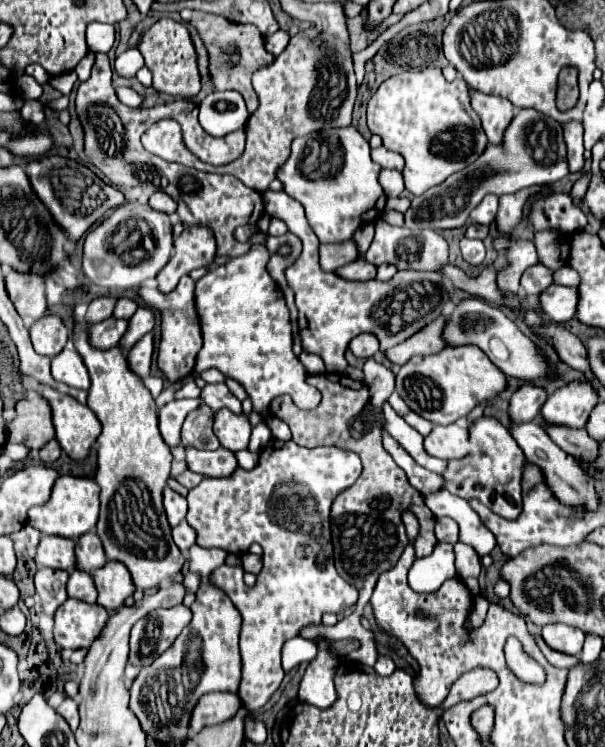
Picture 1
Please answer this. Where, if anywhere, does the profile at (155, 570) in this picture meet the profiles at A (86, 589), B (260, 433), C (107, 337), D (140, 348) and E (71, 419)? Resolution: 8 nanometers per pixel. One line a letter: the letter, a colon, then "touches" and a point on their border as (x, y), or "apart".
A: apart
B: apart
C: touches (95, 346)
D: touches (131, 368)
E: touches (98, 420)

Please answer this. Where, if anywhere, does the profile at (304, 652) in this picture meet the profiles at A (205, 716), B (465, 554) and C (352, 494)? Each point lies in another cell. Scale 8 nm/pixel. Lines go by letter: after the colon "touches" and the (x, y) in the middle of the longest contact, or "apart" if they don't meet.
A: apart
B: apart
C: touches (306, 639)

